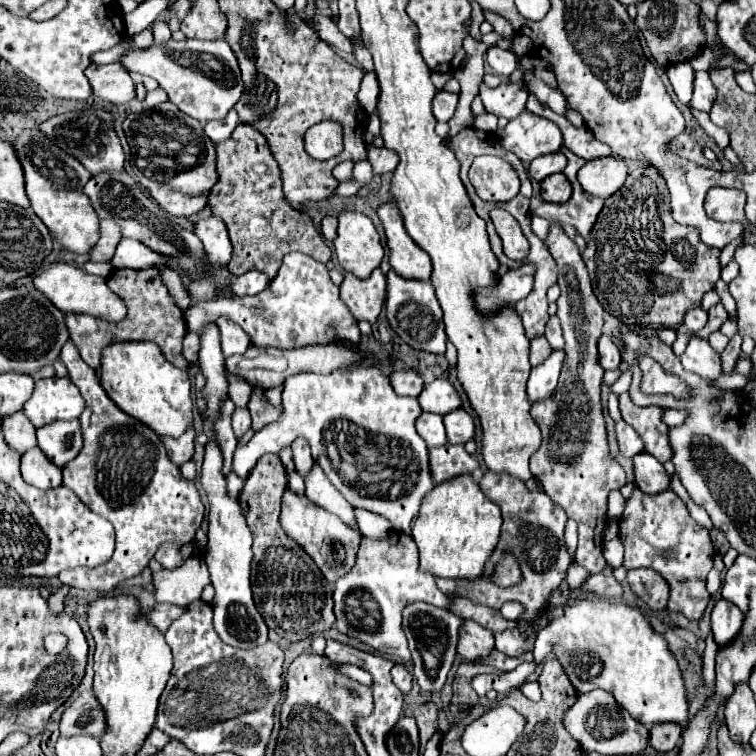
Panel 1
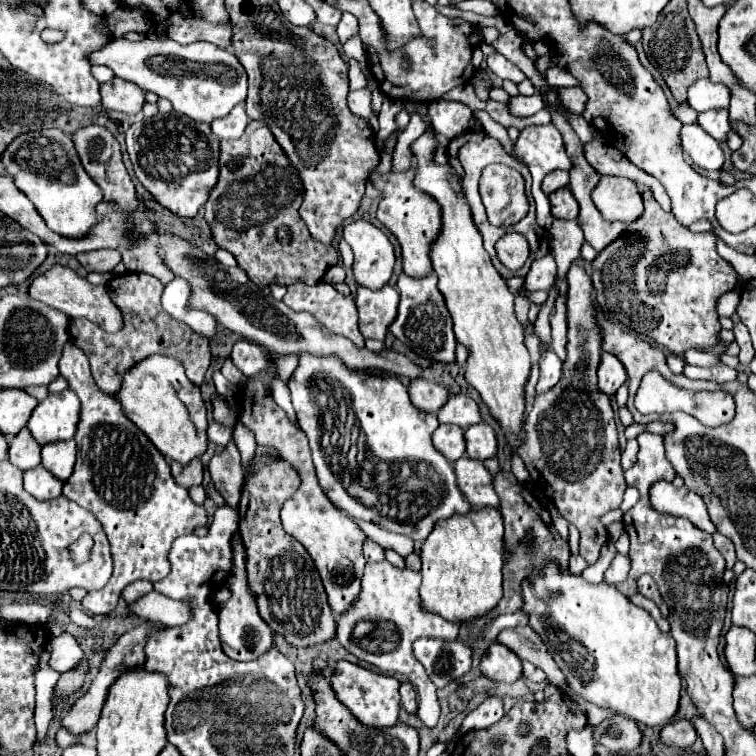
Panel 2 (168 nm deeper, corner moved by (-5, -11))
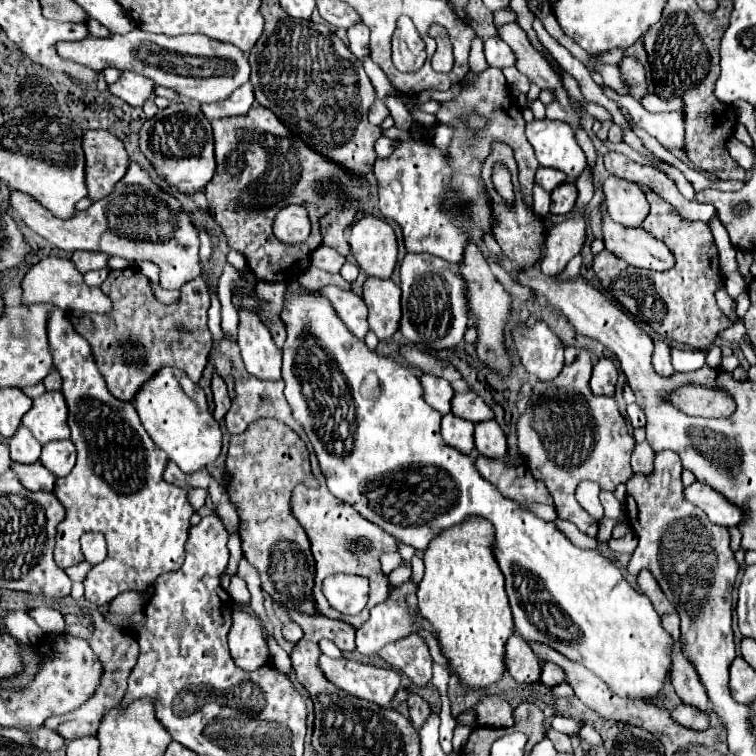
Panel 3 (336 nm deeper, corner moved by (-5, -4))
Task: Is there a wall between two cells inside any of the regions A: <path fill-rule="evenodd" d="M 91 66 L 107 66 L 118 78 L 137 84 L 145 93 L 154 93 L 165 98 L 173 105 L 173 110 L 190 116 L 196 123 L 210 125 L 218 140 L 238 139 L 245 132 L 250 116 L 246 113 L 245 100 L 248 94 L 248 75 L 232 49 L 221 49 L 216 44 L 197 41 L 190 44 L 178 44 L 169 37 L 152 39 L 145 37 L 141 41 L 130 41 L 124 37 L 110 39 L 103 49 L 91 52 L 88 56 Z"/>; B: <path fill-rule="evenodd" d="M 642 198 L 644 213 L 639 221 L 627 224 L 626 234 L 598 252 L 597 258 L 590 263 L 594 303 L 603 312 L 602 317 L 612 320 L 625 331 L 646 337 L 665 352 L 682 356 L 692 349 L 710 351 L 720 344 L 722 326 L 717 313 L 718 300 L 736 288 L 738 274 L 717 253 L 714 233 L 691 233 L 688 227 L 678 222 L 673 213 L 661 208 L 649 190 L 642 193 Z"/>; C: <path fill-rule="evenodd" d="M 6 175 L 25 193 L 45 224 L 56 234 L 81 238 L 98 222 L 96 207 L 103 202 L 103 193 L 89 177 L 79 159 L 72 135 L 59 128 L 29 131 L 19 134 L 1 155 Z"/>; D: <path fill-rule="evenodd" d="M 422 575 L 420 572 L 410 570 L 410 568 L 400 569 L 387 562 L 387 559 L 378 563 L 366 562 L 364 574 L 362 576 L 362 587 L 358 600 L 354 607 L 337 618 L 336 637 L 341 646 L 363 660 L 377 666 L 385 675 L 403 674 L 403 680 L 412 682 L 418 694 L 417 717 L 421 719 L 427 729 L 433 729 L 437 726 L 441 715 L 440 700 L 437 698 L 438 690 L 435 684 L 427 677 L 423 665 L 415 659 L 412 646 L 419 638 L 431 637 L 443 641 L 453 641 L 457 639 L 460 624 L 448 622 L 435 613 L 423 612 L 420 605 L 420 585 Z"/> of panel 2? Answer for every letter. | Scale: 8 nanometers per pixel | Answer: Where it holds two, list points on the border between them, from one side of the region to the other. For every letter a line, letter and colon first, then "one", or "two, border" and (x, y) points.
A: two, border (244, 101), (237, 103), (225, 115), (216, 118), (210, 125)
B: one
C: one
D: one

